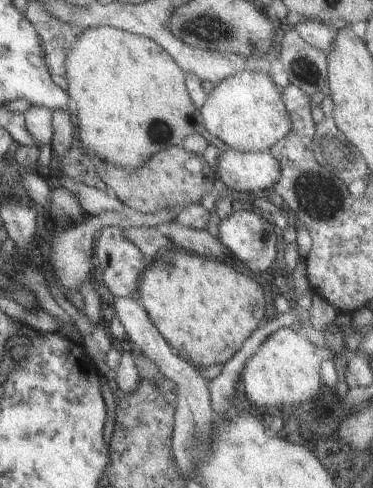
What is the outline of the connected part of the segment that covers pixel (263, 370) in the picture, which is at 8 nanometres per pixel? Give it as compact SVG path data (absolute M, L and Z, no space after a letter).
M278 327L247 359L247 363L241 371L243 389L247 391L247 397L255 405L265 405L269 408L277 407L280 410L299 405L319 395L322 383L319 370L321 363L328 357L327 348L318 347L309 339L292 330L291 327Z

